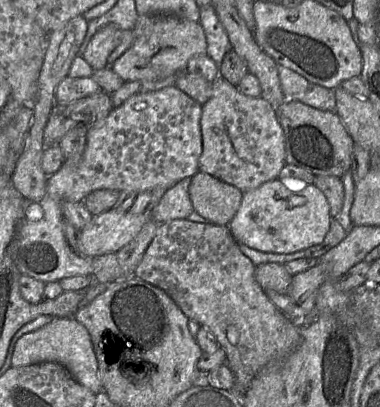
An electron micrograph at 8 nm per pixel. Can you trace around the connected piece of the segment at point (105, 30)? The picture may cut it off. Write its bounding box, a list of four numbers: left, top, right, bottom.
[83,24,119,70]

